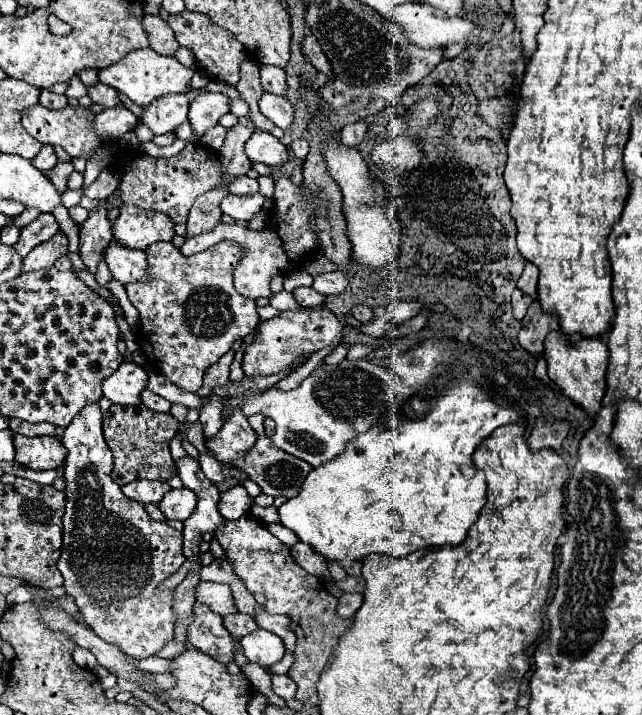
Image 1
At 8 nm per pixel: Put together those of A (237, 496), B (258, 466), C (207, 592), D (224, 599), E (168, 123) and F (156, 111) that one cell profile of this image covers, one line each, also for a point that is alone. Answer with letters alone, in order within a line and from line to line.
A
B
C D
E F

